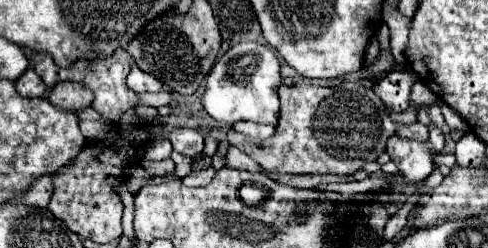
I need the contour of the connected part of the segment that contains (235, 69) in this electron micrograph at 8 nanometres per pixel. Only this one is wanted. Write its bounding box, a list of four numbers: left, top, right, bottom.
[202,42,280,124]

